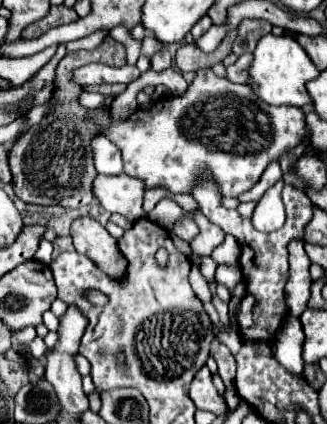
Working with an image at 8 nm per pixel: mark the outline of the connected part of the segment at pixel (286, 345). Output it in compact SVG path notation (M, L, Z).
M288 315L282 327L278 329L274 357L286 371L292 371L294 375L302 375L302 367L304 367L302 341L304 341L304 333L298 317Z

